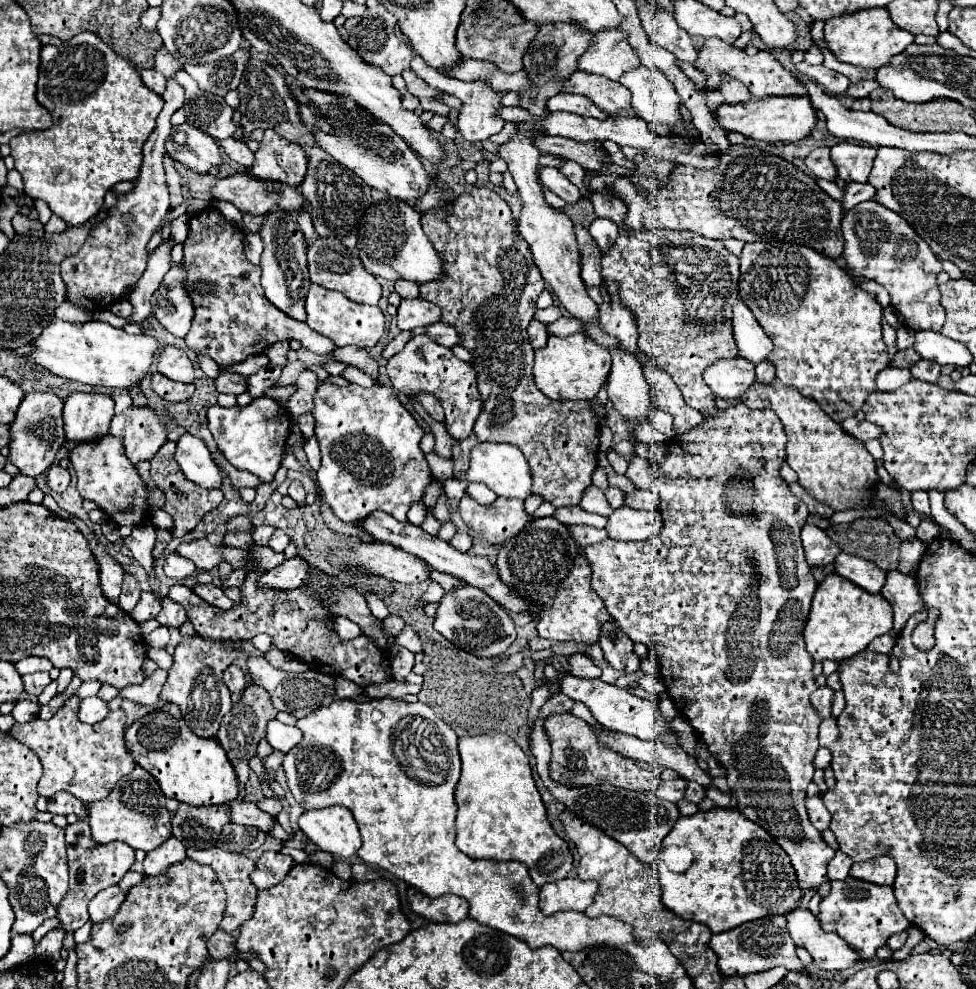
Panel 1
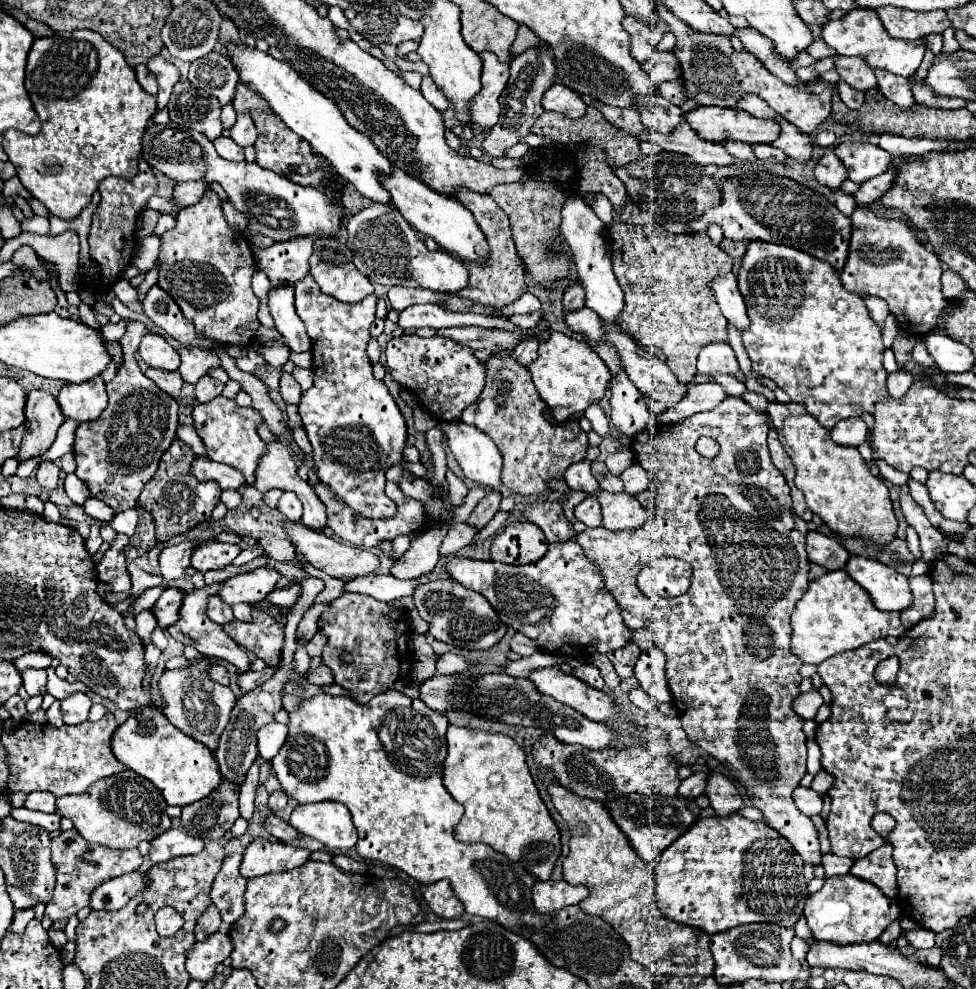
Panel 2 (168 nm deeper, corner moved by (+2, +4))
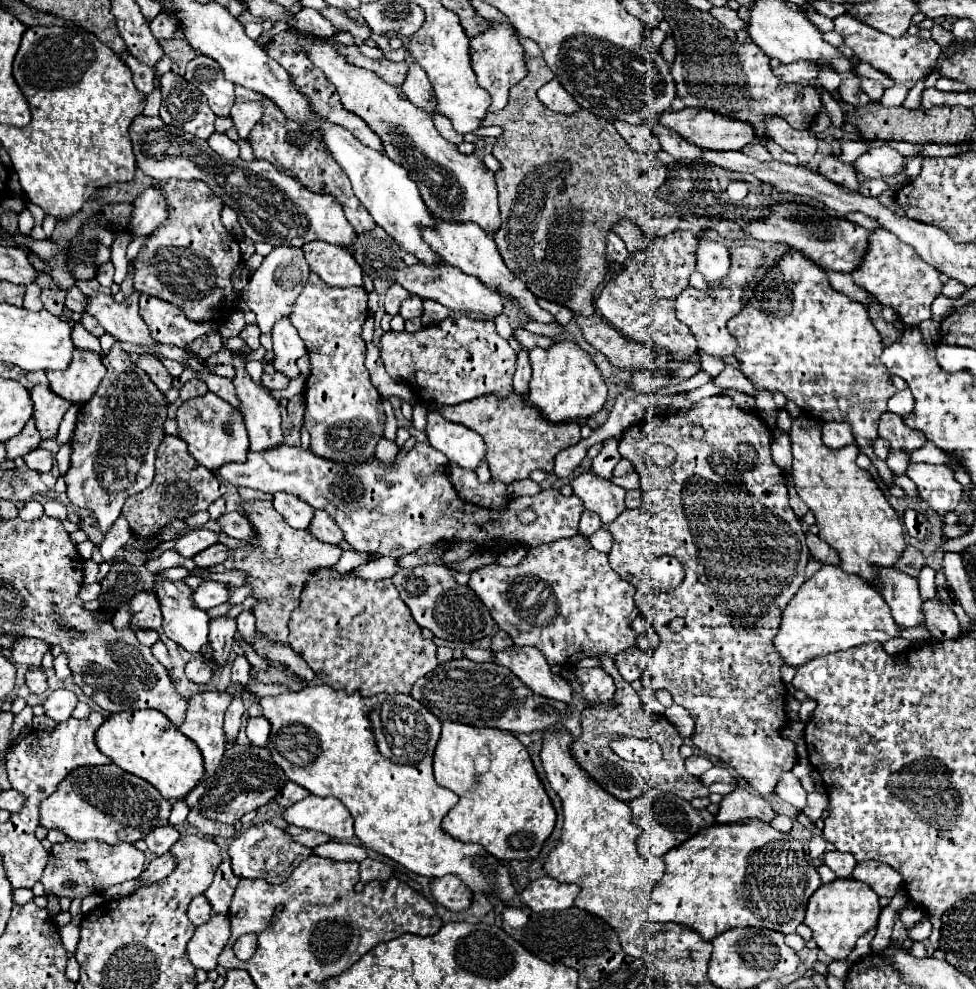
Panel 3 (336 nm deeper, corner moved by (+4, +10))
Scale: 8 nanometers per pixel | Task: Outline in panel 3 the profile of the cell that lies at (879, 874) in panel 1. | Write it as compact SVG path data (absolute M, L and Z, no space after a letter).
M876 860L858 862L852 876L860 882L866 882L870 888L874 888L878 896L886 896L886 898L892 898L902 886L902 876L894 868Z

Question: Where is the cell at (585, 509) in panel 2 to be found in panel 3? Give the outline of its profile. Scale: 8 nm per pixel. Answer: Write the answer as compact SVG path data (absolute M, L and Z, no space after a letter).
M584 510L582 518L580 518L578 534L580 534L580 536L584 536L586 540L590 540L590 536L592 536L598 528L602 528L602 522L600 522L598 514L594 514L594 512L590 512L590 510Z

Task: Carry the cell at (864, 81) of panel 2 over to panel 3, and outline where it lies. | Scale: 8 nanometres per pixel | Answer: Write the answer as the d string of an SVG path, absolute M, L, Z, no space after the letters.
M862 78L862 90L870 96L870 100L874 100L874 102L878 102L880 98L882 98L882 94L884 94L884 86L882 84L878 84L878 82L874 82L874 80L870 80L870 78Z

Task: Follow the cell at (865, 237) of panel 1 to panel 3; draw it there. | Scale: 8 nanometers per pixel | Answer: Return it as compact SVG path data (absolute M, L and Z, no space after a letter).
M884 228L872 232L864 262L858 270L852 272L852 280L874 298L878 298L882 306L894 308L906 326L918 326L920 322L928 320L932 302L942 294L938 270L934 270L934 266L928 262L922 262L922 258L918 258L910 246L894 238L894 234Z

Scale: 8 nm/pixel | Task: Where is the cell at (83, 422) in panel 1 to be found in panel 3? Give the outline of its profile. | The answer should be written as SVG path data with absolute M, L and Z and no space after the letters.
M80 348L74 350L74 358L70 360L70 366L64 372L46 372L50 388L58 396L80 404L86 404L92 398L104 374L106 368L102 364L100 354Z

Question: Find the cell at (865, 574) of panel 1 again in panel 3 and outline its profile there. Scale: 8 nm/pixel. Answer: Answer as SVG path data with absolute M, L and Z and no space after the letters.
M880 568L880 574L882 576L878 578L882 578L882 582L878 582L880 586L876 586L876 590L890 606L894 622L900 628L920 626L922 600L918 594L918 582L912 576L900 572L898 568Z

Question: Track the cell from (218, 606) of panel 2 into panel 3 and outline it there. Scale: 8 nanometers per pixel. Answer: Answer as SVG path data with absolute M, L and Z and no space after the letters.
M218 616L210 620L208 642L212 648L212 662L218 664L218 668L228 664L228 656L234 644L234 634L236 634L236 620L226 616Z

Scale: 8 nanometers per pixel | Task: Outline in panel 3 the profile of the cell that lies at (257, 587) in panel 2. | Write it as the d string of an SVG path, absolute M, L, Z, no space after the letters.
M202 582L202 586L198 586L192 594L194 606L202 610L214 608L226 600L228 600L228 590L224 584L218 584L218 582Z

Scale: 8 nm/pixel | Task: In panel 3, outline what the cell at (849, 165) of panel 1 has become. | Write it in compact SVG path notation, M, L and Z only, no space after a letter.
M878 146L864 152L854 162L854 166L866 178L888 178L898 174L898 170L902 170L904 156L890 146Z

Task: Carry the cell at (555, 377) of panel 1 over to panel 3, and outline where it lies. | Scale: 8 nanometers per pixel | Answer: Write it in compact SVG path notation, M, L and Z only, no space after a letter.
M556 342L552 348L532 348L530 352L530 392L528 400L542 412L550 422L574 422L586 420L602 410L606 404L606 384L598 366L592 362L590 354L574 342Z

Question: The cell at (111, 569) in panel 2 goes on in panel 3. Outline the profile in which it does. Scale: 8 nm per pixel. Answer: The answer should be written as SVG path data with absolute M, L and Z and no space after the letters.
M114 344L110 354L102 360L106 376L94 398L78 412L76 430L70 442L70 470L64 474L64 480L68 500L74 506L88 508L96 516L102 532L106 532L120 516L124 500L152 484L154 458L156 448L164 438L162 424L168 418L168 404L164 394L130 362L128 354L118 344Z

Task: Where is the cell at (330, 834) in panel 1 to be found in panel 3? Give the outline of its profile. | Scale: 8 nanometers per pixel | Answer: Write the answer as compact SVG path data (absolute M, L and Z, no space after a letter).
M310 794L304 800L286 808L284 820L300 828L324 832L334 840L348 840L354 836L352 816L346 806L334 796L320 798Z

